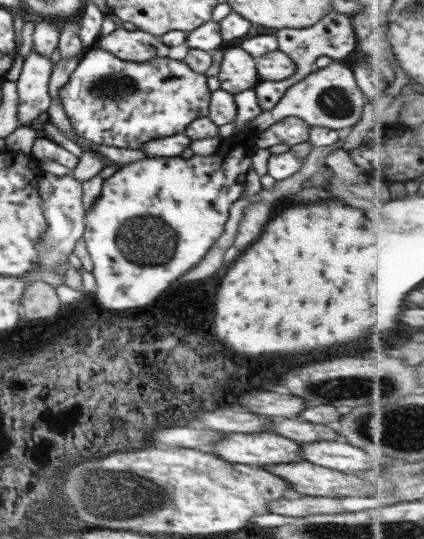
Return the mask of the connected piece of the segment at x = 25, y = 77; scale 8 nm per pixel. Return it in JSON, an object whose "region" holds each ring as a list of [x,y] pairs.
{"region":[[[30,51],[23,60],[23,67],[16,81],[19,105],[17,108],[19,126],[33,126],[43,112],[50,106],[50,75],[53,67],[50,57]]]}

